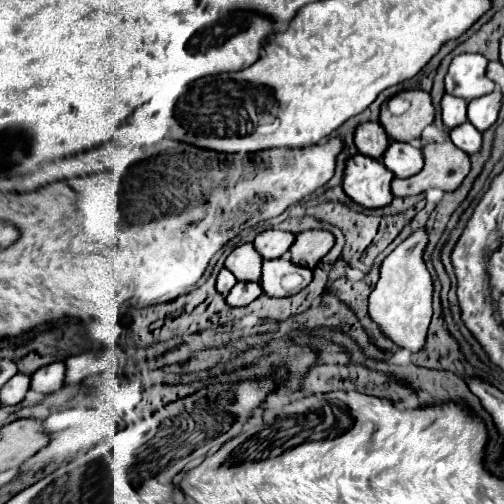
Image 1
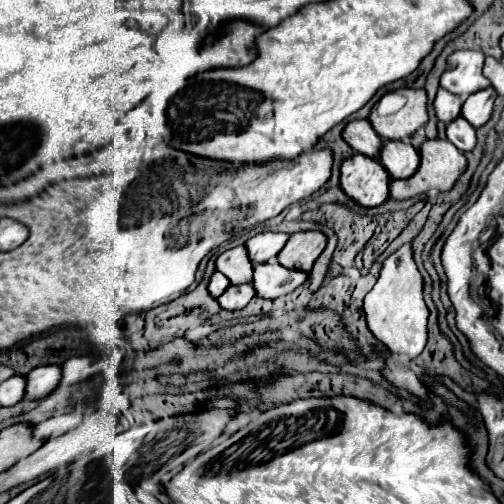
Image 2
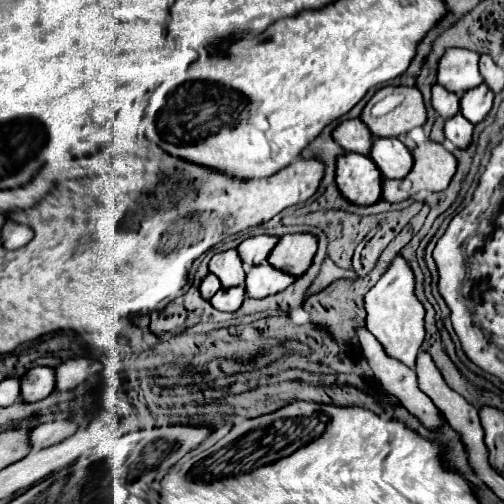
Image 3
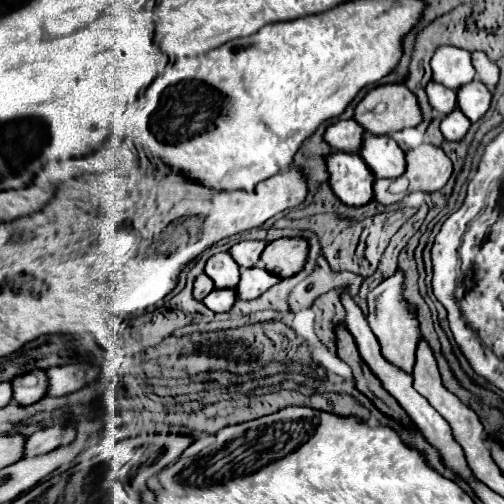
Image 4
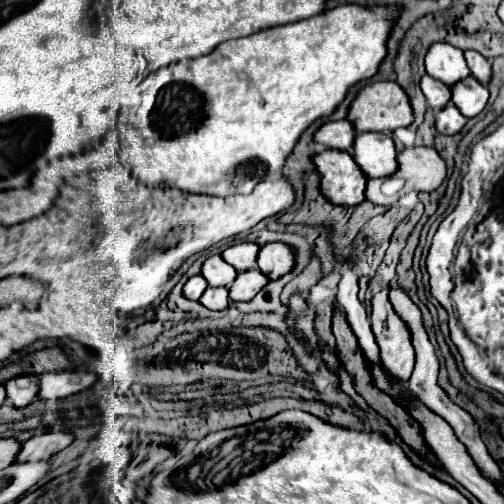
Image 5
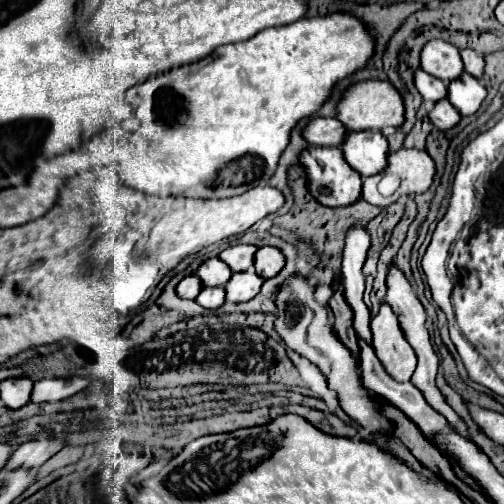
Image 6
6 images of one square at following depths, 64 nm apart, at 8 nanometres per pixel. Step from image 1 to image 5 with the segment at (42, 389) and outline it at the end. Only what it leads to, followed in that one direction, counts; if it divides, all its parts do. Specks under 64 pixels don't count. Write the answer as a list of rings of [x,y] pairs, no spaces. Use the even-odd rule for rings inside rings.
[[[36,374],[16,376],[16,378],[8,380],[4,386],[6,386],[8,402],[12,402],[16,408],[24,408],[24,406],[32,404],[38,398],[40,378]]]

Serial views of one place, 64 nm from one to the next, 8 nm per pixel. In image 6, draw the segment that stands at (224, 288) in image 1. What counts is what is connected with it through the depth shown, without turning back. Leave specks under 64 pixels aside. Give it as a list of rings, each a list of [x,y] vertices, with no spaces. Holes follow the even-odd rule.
[[[186,276],[180,284],[178,284],[178,288],[176,288],[176,292],[178,292],[178,296],[180,298],[186,298],[186,300],[196,300],[196,296],[200,294],[200,290],[202,290],[202,284],[200,284],[200,278],[198,276]]]

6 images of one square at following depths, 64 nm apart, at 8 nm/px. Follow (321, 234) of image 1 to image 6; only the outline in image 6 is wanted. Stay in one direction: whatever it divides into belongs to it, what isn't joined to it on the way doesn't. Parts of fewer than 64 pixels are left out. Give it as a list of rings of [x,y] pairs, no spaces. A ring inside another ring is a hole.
[[[262,246],[262,248],[258,248],[258,252],[254,256],[256,274],[262,278],[276,276],[284,268],[284,264],[286,264],[284,254],[274,246]]]

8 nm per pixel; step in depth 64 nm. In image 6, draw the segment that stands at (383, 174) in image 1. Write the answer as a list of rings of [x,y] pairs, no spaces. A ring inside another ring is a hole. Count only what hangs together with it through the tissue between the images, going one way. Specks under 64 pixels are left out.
[[[308,148],[300,154],[300,162],[308,172],[308,188],[312,196],[324,206],[348,206],[360,198],[362,178],[360,174],[346,164],[340,148]]]

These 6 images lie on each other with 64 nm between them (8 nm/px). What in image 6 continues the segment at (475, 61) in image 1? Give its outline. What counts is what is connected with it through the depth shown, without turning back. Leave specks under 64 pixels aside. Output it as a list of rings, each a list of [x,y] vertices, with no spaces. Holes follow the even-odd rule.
[[[430,40],[422,50],[422,70],[440,78],[444,84],[450,84],[464,72],[460,50],[450,42]]]

